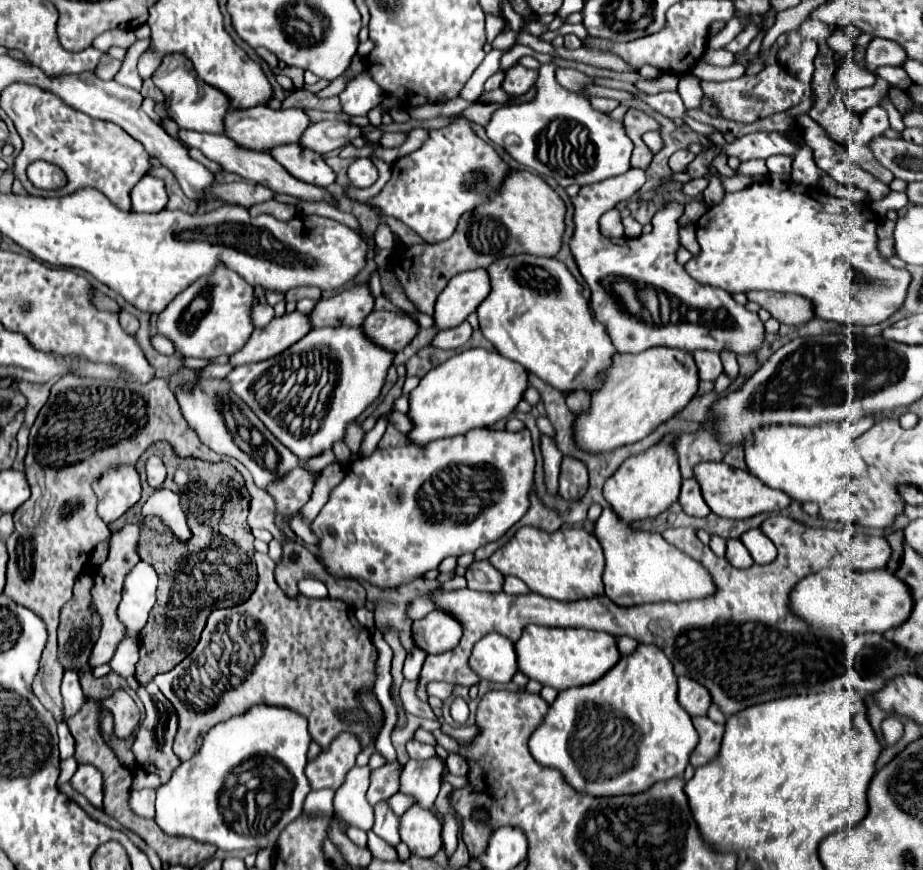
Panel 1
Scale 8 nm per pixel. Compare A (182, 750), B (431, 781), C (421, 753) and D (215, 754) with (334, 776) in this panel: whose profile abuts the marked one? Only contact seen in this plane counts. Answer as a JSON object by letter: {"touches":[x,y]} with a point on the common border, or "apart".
{"A":{"touches":[343,732]},"B":"apart","C":"apart","D":{"touches":[306,776]}}

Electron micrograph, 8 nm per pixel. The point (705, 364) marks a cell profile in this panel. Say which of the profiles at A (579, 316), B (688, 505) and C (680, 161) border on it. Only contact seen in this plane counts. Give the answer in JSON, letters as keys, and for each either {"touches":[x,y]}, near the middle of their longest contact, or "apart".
{"A":"apart","B":"apart","C":"apart"}

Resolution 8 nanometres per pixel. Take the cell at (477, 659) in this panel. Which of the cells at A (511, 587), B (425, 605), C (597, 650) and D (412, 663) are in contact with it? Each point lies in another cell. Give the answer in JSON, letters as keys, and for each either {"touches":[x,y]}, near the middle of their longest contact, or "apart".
{"A":"apart","B":"apart","C":{"touches":[516,656]},"D":"apart"}

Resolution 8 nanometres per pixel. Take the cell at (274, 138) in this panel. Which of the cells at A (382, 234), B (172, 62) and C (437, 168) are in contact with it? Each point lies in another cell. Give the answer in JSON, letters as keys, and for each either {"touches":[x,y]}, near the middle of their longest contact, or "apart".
{"A":"apart","B":{"touches":[224,121]},"C":"apart"}

